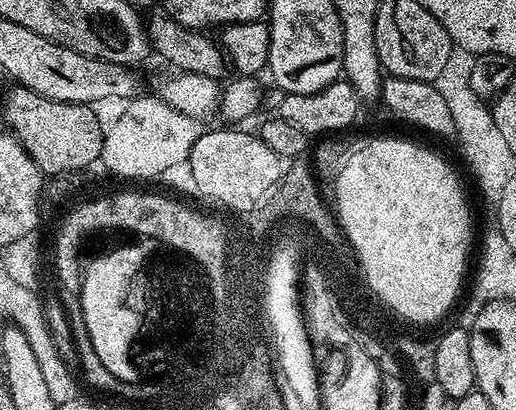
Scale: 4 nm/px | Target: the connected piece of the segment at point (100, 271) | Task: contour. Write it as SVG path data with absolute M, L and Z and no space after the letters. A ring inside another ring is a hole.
M115 246L112 252L97 257L91 265L88 263L82 269L79 296L89 338L92 339L93 348L104 362L106 369L121 380L132 375L131 366L127 364L127 324L135 324L135 316L131 316L126 295L131 285L131 278L136 268L139 268L141 260L140 249L128 248L124 251L120 246Z

